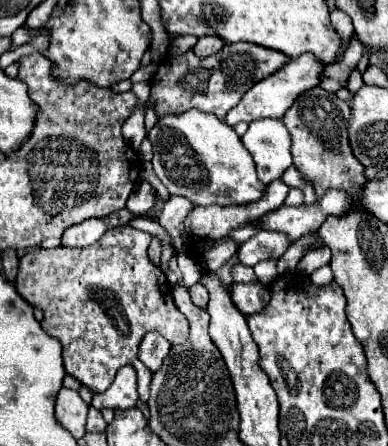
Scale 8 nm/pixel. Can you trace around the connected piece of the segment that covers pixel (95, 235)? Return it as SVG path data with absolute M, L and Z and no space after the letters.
M120 209L112 215L106 215L106 217L100 217L100 219L88 219L84 223L78 223L78 225L72 225L64 231L62 235L62 245L68 245L68 247L88 247L92 243L96 243L104 231L112 229L112 227L118 227L118 225L126 225L134 215L126 209Z

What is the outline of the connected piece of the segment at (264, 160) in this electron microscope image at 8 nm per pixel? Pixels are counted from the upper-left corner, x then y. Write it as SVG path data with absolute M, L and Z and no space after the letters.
M280 119L252 121L242 141L256 161L258 179L264 183L280 179L292 165L290 135Z

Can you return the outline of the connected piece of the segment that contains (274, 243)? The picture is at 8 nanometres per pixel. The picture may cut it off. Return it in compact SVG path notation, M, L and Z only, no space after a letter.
M258 231L254 237L238 245L236 255L242 265L254 267L260 261L282 257L286 249L288 249L286 235L280 235L274 231Z

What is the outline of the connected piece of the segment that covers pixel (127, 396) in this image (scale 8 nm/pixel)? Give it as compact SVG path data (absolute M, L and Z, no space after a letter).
M124 365L114 383L104 391L96 393L92 399L92 407L96 409L132 409L138 401L136 391L136 371L132 365Z

